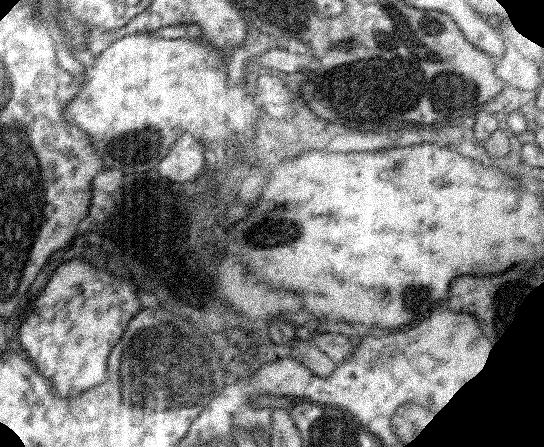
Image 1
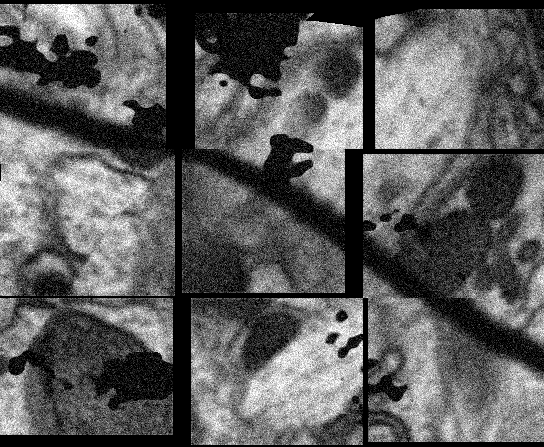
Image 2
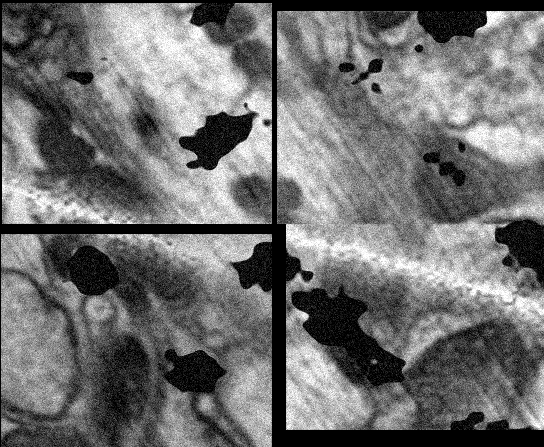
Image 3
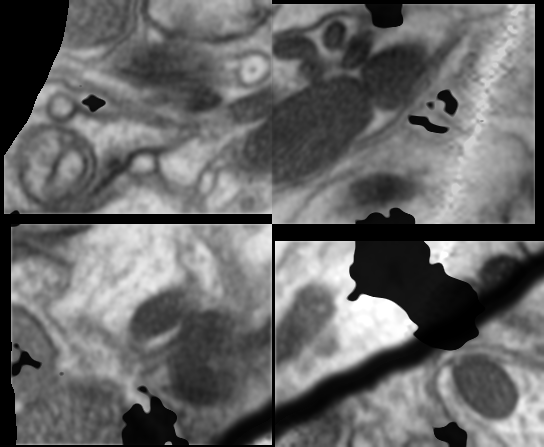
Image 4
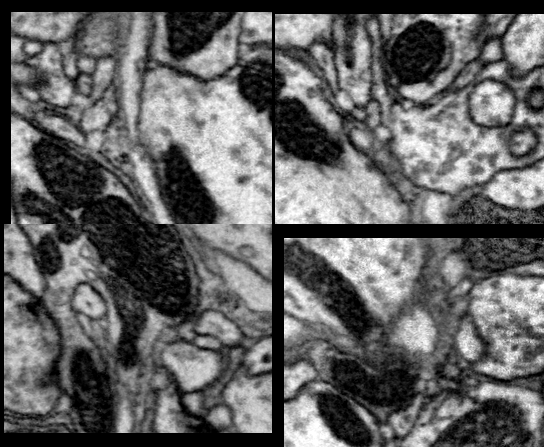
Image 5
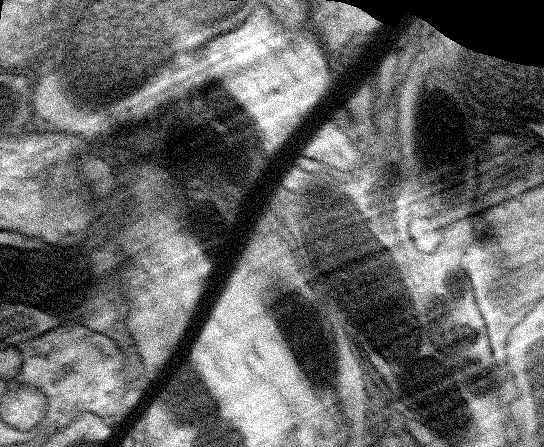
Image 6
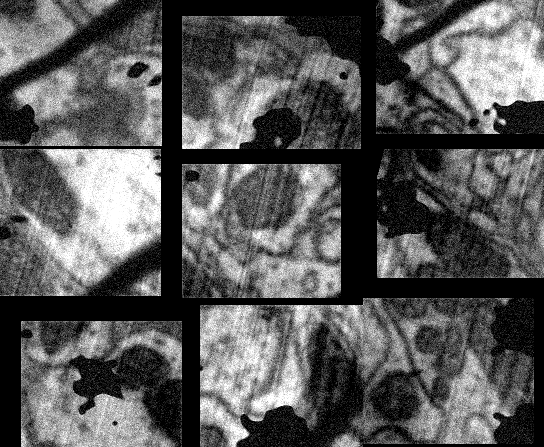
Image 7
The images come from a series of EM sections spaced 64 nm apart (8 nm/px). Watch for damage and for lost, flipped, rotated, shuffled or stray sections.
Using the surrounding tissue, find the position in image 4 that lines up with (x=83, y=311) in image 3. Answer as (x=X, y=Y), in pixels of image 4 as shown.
(x=250, y=52)

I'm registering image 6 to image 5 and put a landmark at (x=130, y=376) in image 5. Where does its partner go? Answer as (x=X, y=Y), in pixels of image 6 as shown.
(x=400, y=151)

